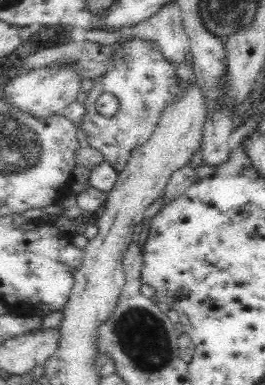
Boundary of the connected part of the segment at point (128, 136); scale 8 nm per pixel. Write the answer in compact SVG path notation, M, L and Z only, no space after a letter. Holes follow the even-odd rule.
M140 38L110 44L113 65L102 76L92 79L92 89L83 103L86 112L79 125L88 135L90 147L99 150L103 160L118 172L126 166L131 152L148 142L160 122L163 110L185 90L184 85L180 85L182 80L176 77L176 63L168 61L155 45ZM103 93L111 93L120 101L118 112L111 117L100 115L96 110L96 100Z

